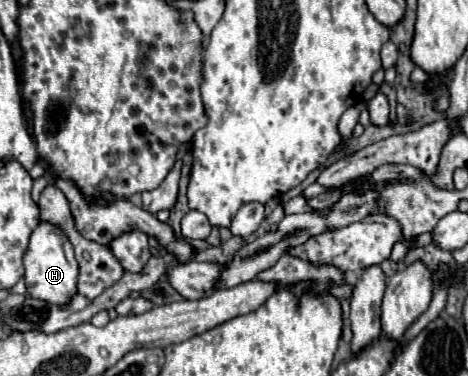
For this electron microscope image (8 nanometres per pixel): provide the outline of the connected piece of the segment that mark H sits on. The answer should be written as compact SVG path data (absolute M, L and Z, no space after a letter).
M42 222L36 226L36 230L30 236L28 252L24 256L24 268L26 268L26 274L24 274L26 288L32 298L38 298L62 308L70 304L72 296L76 294L78 262L74 260L74 250L70 248L70 242L66 240L66 236L62 236L62 232L58 232L58 228Z

